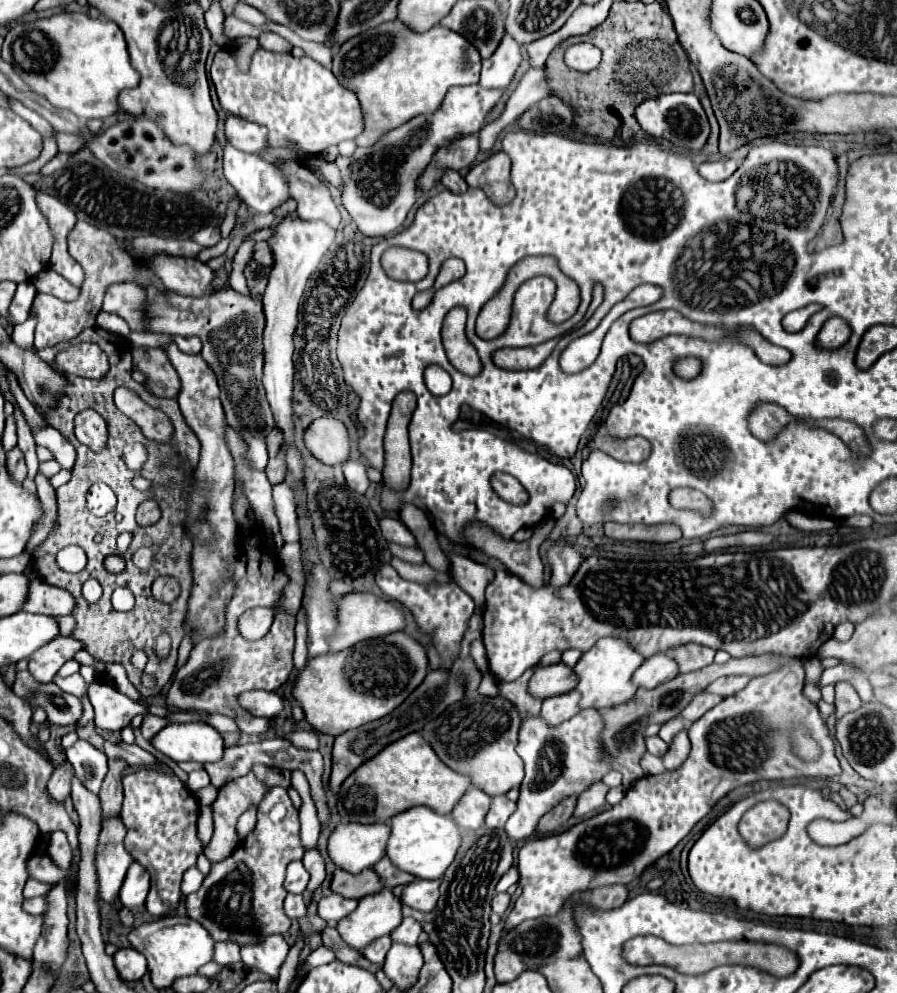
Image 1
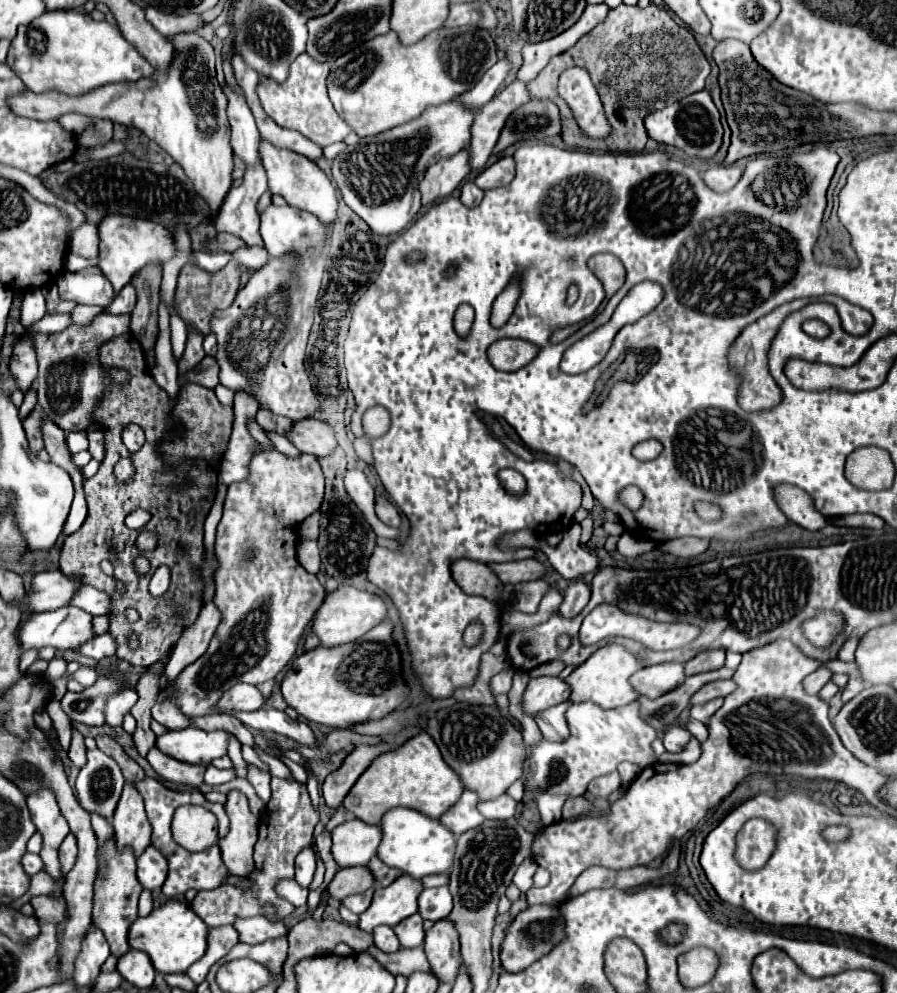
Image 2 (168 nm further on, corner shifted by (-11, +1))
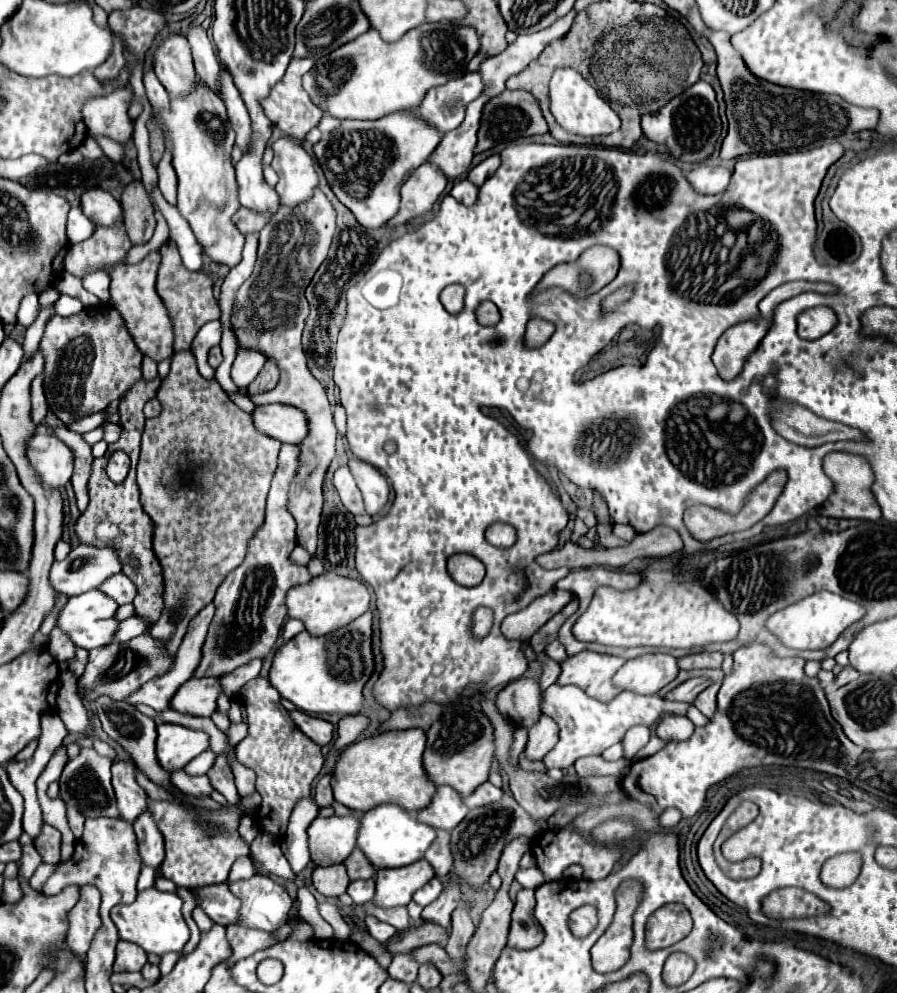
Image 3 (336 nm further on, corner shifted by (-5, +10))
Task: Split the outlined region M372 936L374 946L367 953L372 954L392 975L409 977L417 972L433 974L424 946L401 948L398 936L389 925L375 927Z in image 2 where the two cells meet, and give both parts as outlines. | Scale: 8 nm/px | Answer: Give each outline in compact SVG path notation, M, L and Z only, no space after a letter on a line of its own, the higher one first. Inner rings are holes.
M380 925L372 931L374 946L380 951L394 953L401 948L398 936L389 925Z
M373 946L370 950L367 950L367 953L372 954L394 976L400 974L404 977L409 977L417 972L433 974L433 969L431 969L431 963L428 961L424 946L412 949L400 948L394 953L386 953Z

